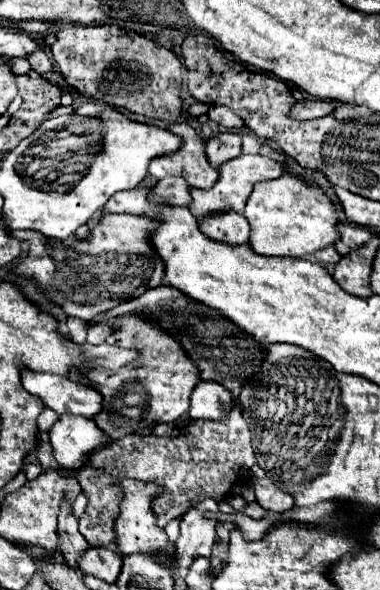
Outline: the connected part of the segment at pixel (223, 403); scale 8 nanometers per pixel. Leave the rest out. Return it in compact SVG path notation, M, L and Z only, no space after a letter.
M199 382L191 394L191 420L209 418L209 420L225 420L231 406L233 394L219 382Z

